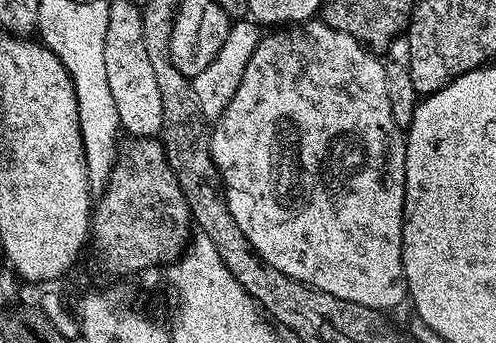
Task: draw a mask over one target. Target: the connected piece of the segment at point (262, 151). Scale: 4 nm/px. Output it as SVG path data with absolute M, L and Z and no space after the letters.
M312 18L302 24L296 24L291 27L283 26L278 30L268 32L271 33L268 36L266 33L260 39L259 45L253 50L253 58L249 58L249 66L245 66L245 74L241 78L241 86L237 86L237 94L233 94L233 102L229 102L229 106L225 106L221 118L214 121L213 127L209 132L211 160L215 163L218 179L220 181L223 179L224 185L222 184L222 187L225 189L225 199L229 206L229 214L233 218L233 222L241 230L241 234L245 234L245 238L251 244L251 250L256 252L261 258L265 258L265 262L269 262L269 266L277 266L277 270L281 270L281 274L289 274L289 278L300 280L303 284L313 286L325 294L333 294L333 298L341 298L345 302L353 302L357 306L365 306L376 310L395 308L402 300L404 303L407 296L407 280L403 277L403 199L405 198L405 150L407 149L407 142L404 129L399 128L397 122L393 122L393 110L389 110L387 70L384 61L376 53L364 48L362 44L358 44L349 34L345 34L341 30L333 30L319 18Z

